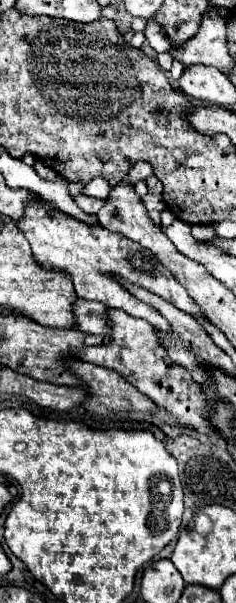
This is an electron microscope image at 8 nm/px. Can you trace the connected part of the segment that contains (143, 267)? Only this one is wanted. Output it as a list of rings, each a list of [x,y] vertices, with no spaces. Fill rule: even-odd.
[[[30,206],[30,210],[26,210],[26,218],[22,222],[18,222],[18,228],[22,228],[22,232],[26,232],[26,238],[34,250],[34,256],[38,262],[42,262],[42,266],[62,268],[72,274],[74,290],[84,300],[98,300],[110,308],[120,308],[120,310],[128,312],[130,316],[144,318],[154,328],[170,334],[172,326],[168,324],[168,320],[152,306],[134,298],[120,284],[120,278],[124,278],[136,286],[142,286],[142,288],[158,294],[160,298],[164,298],[166,302],[174,304],[176,308],[192,314],[194,318],[208,322],[208,318],[204,316],[200,306],[190,298],[186,288],[170,274],[170,270],[166,266],[162,266],[162,262],[158,262],[158,258],[154,254],[150,254],[150,250],[146,250],[144,246],[140,246],[138,242],[132,242],[130,238],[126,238],[122,234],[110,232],[102,226],[88,226],[62,212],[50,216],[50,214],[46,214],[46,210],[42,210],[42,206]]]

